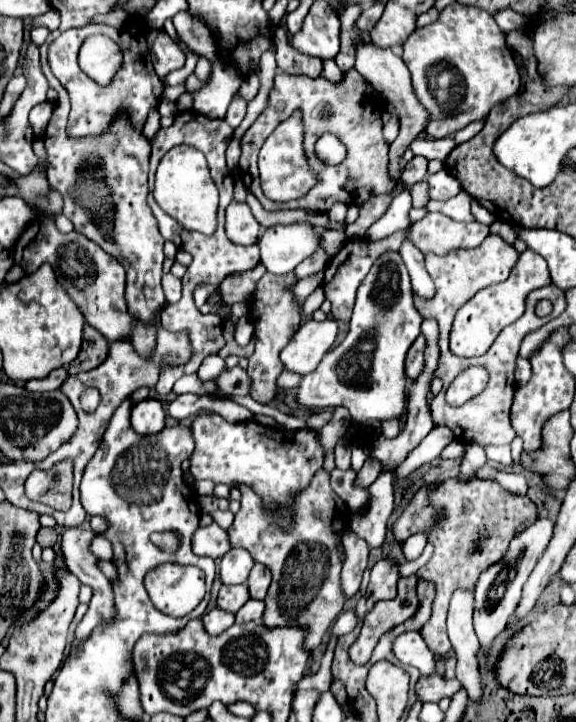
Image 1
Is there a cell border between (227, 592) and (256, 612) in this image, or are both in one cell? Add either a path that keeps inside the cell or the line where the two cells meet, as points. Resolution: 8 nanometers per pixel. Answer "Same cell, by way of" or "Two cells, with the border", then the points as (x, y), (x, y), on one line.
Two cells, with the border (235, 614), (238, 613), (238, 611), (242, 608), (242, 605), (245, 605), (251, 598)

